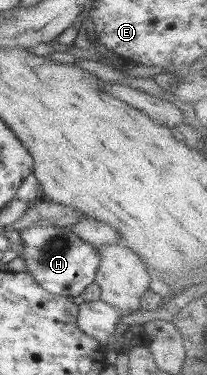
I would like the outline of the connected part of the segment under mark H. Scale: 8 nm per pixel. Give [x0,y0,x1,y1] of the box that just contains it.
[19,226,98,296]

